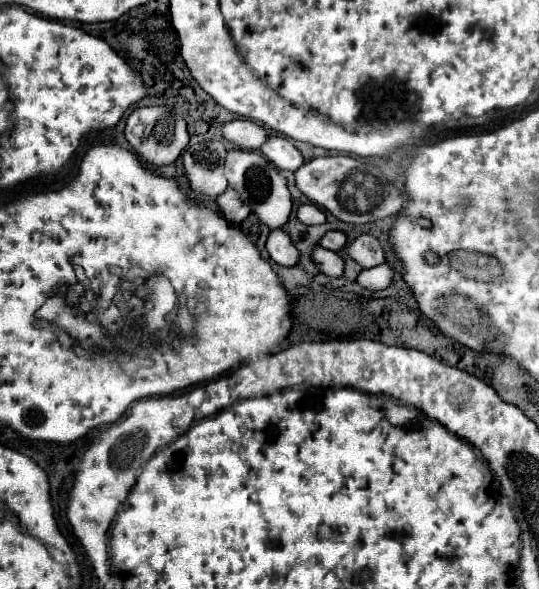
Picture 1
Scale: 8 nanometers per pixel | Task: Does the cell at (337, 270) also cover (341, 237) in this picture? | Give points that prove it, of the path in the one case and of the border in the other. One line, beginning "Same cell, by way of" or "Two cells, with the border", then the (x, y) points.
Two cells, with the border (319, 245), (321, 245), (323, 248), (326, 248), (327, 250), (332, 250), (339, 253)

